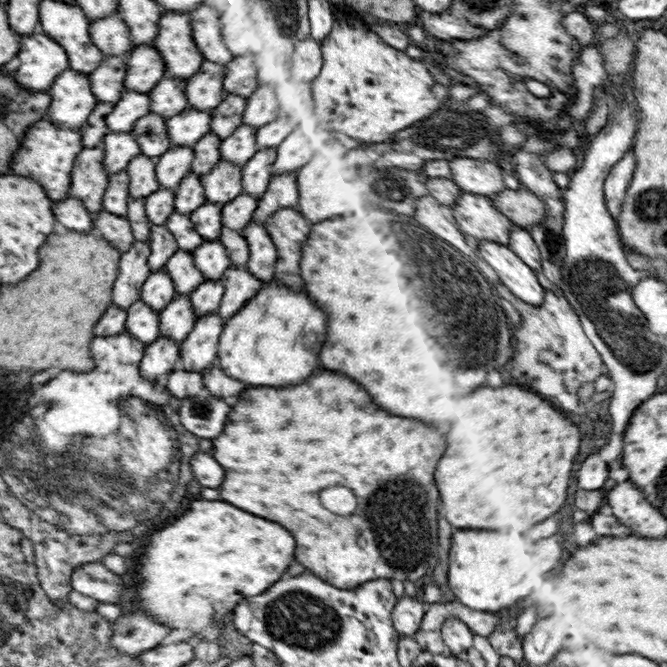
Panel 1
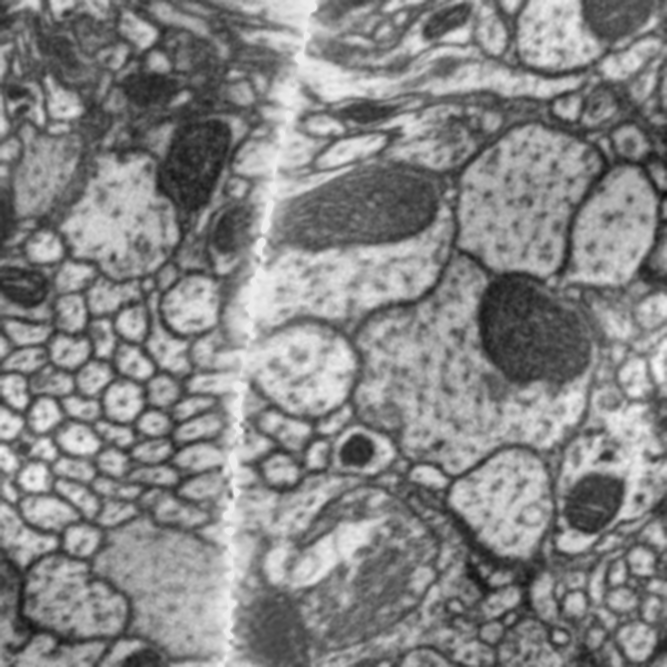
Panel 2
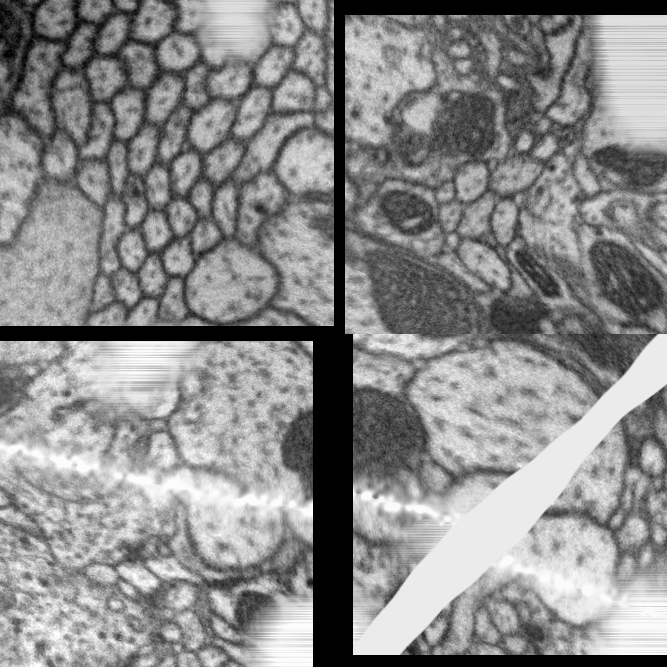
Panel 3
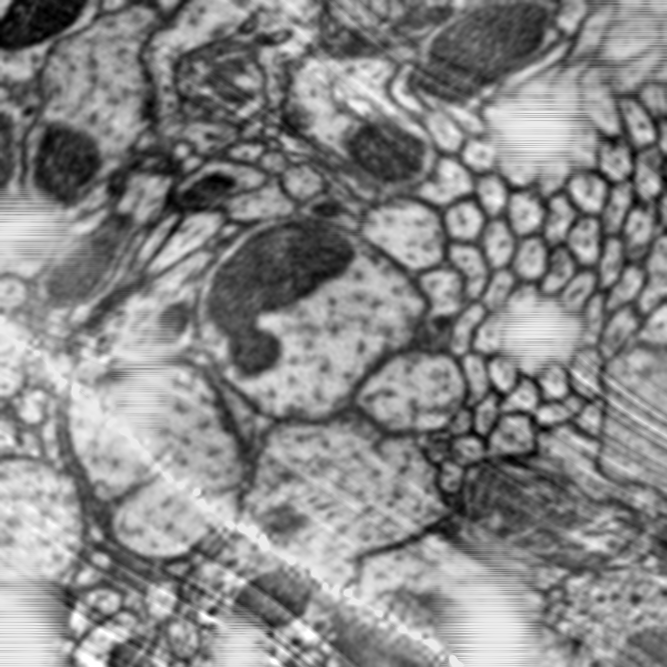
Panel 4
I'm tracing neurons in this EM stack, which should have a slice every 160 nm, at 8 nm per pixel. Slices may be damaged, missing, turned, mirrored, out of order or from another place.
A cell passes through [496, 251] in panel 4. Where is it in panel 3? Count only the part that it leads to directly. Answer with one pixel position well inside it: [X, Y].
[255, 107]

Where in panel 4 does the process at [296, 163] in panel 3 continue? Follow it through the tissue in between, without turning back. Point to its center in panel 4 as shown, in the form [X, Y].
[407, 234]

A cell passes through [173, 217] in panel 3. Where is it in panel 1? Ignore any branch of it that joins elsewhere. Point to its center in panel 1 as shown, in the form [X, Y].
[210, 257]

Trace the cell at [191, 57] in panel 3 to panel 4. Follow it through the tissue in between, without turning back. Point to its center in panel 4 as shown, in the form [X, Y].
[585, 189]

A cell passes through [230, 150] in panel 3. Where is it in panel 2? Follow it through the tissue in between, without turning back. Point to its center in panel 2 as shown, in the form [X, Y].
[164, 390]

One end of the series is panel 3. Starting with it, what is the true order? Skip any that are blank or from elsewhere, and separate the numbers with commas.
3, 2, 1, 4

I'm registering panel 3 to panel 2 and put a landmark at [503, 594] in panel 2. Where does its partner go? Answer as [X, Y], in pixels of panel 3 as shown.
[133, 569]

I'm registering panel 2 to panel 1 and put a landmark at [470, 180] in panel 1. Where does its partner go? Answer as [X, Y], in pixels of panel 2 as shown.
[257, 170]

